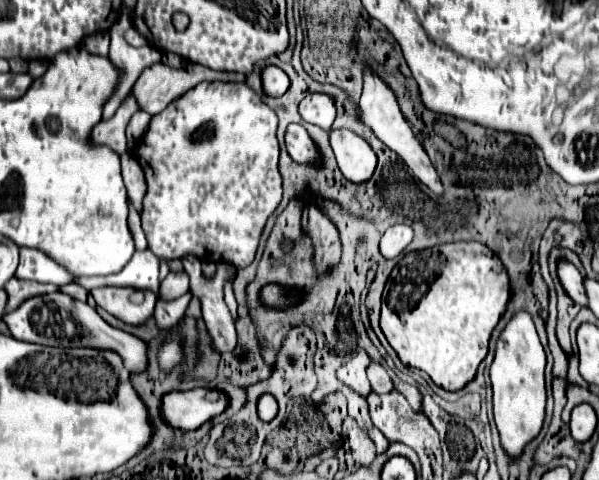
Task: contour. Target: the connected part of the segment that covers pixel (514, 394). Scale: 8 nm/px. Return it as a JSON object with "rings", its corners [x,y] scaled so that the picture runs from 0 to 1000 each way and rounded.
{"rings":[[[866,650],[836,692],[830,708],[830,738],[820,758],[823,800],[823,858],[836,913],[836,933],[853,958],[870,954],[876,929],[893,917],[910,875],[910,729],[893,692],[893,675],[880,650]]]}

